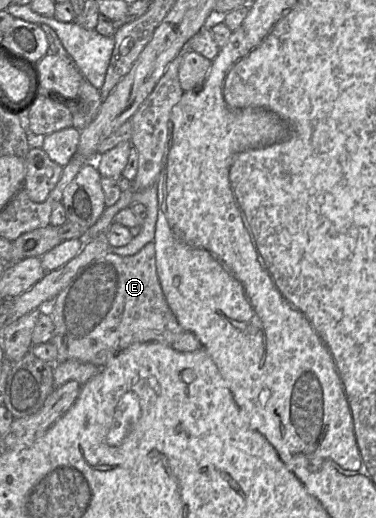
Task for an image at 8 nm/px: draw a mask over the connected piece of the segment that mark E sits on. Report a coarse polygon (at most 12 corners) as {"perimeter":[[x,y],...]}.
{"perimeter":[[153,241],[79,269],[46,308],[57,363],[137,343],[202,348],[165,299]]}

